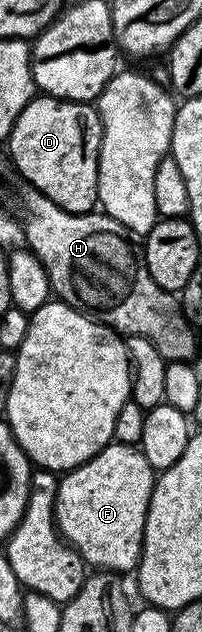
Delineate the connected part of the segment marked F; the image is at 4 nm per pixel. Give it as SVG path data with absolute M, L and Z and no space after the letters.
M117 443L104 446L92 459L63 472L58 482L54 512L54 522L58 524L63 541L82 556L87 566L95 570L119 575L133 574L142 557L144 519L148 515L155 480L156 470L150 466L141 448Z

